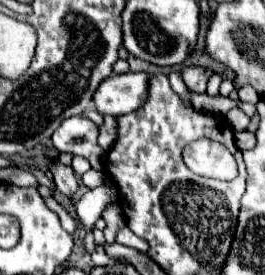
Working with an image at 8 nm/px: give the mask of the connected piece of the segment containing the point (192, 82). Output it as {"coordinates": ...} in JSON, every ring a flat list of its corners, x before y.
{"coordinates":[[191,66,191,68,185,68,181,72,183,76,183,82,185,86,189,88,189,92,197,92,197,94,203,94,205,92,205,86,207,86,207,80,213,72,207,70,207,68,197,68,197,66]]}

